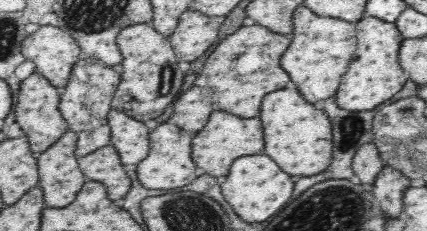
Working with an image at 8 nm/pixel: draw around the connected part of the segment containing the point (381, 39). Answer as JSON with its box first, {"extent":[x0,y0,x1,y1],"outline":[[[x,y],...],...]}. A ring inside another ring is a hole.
{"extent":[337,17,409,111],"outline":[[[365,17],[357,23],[357,59],[349,65],[349,71],[343,75],[343,81],[337,91],[337,105],[347,111],[371,111],[391,99],[395,93],[399,93],[409,79],[407,73],[403,73],[397,57],[399,47],[404,38],[399,35],[395,23],[385,23],[375,17]]]}

